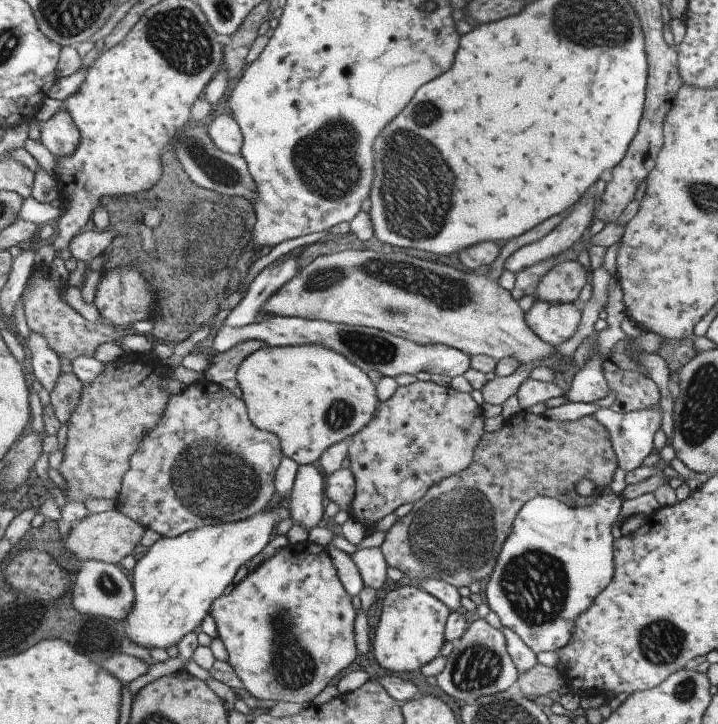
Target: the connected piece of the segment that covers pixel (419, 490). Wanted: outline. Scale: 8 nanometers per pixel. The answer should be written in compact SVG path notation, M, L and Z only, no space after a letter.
M415 381L401 385L391 400L380 401L375 418L353 436L349 448L350 469L356 480L356 497L351 506L351 518L372 530L385 516L393 514L399 506L416 503L442 480L455 476L473 464L476 450L485 434L483 406L469 393L442 386L431 381Z

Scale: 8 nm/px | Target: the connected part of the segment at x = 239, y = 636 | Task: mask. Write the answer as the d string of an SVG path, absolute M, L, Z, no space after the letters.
M301 542L296 545L289 545L271 556L267 562L263 562L256 571L247 574L245 578L232 588L232 591L225 596L221 596L213 603L211 616L215 619L219 629L219 640L225 642L227 652L229 652L228 663L231 664L233 670L237 672L237 676L243 680L245 690L258 699L263 700L277 700L279 702L307 702L310 705L313 700L345 670L349 668L355 660L359 650L355 644L355 620L357 618L358 610L353 606L353 598L349 594L348 589L345 588L344 582L339 580L339 572L331 560L331 554L327 552L327 548L323 545Z

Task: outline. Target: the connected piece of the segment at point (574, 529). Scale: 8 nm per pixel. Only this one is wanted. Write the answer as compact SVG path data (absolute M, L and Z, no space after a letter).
M601 494L597 496L589 506L581 506L581 508L573 508L570 505L566 505L565 501L562 501L558 497L537 496L528 502L524 506L524 510L520 512L520 515L516 518L516 523L513 525L512 534L509 535L507 542L500 554L500 559L497 561L496 570L492 573L489 581L486 585L485 594L486 600L490 610L495 612L500 619L500 622L505 628L512 628L513 632L517 632L521 636L521 640L525 641L525 644L529 645L529 648L533 649L533 652L559 652L561 648L565 648L565 644L571 640L571 632L573 632L573 626L575 626L575 620L579 614L587 611L593 598L607 587L611 582L611 576L613 576L613 560L611 560L611 534L609 534L609 528L615 520L615 516L619 516L619 495L613 496L613 494Z

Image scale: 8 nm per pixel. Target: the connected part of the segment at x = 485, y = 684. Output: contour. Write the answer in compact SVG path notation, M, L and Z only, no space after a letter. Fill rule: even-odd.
M473 617L467 632L457 640L452 642L453 650L447 656L447 662L445 668L437 675L437 685L449 696L457 700L463 700L463 702L471 704L479 698L484 696L491 696L492 694L499 694L505 692L511 687L516 686L520 677L520 672L509 654L507 648L507 639L503 634L502 629L497 630L495 626L491 626L487 620Z

